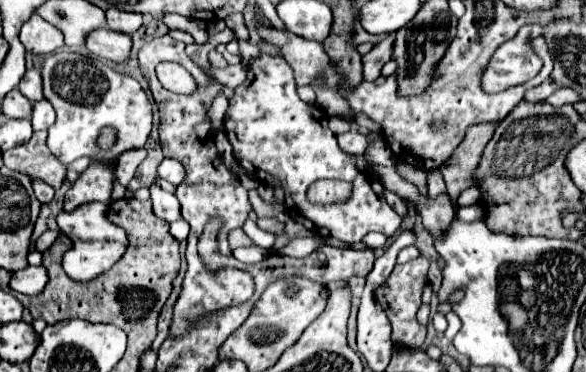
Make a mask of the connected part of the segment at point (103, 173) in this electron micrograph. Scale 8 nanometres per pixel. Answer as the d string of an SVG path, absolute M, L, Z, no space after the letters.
M93 159L91 165L79 175L79 179L65 193L63 209L71 211L83 203L109 201L113 191L113 169L105 159Z

